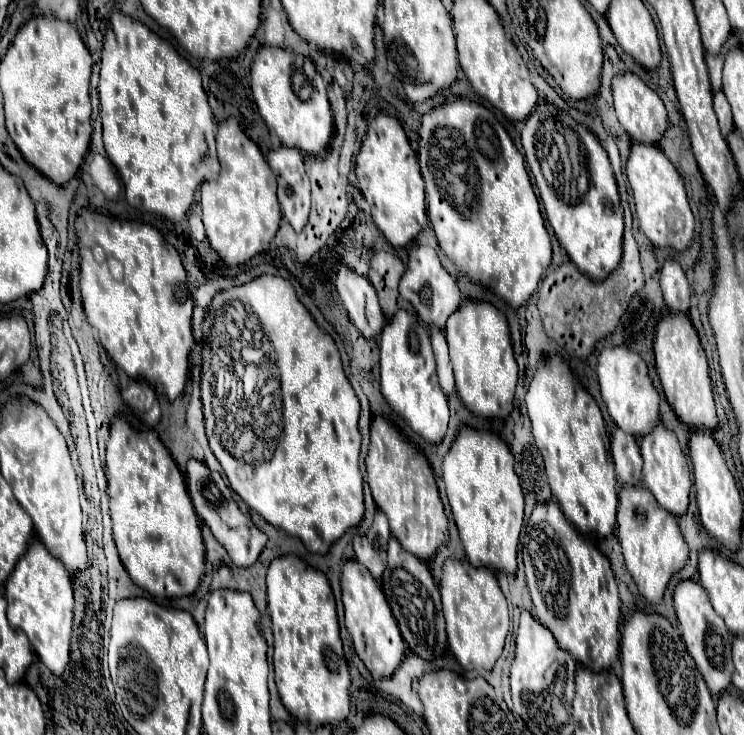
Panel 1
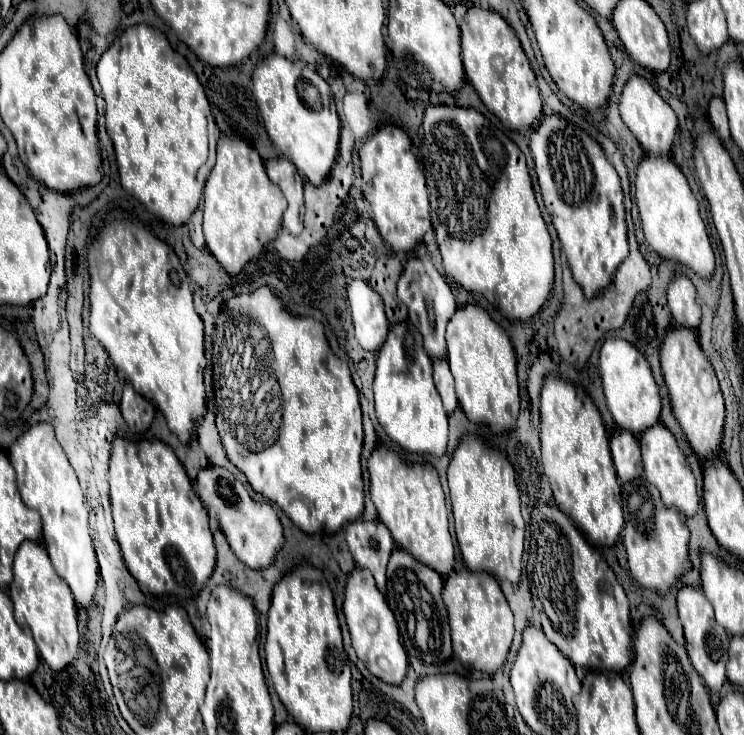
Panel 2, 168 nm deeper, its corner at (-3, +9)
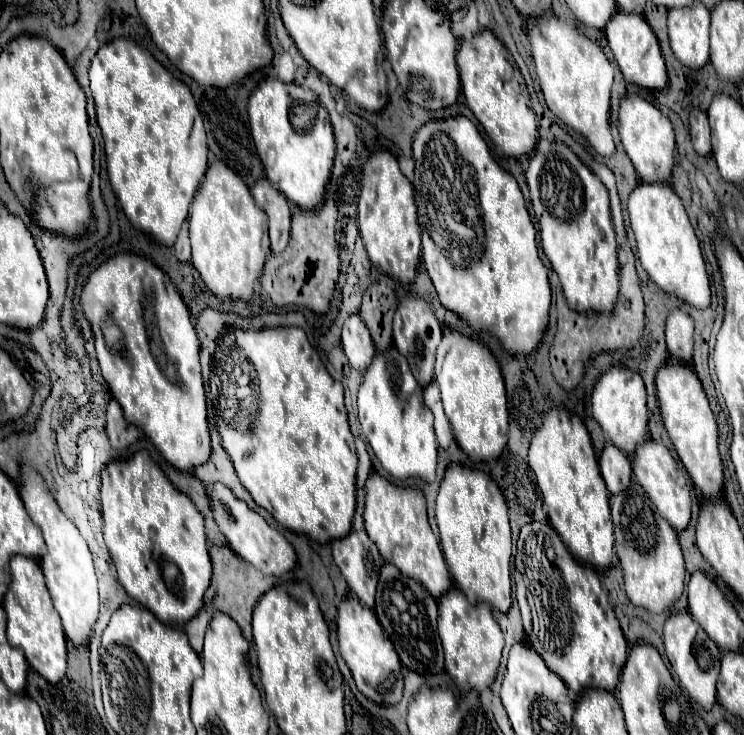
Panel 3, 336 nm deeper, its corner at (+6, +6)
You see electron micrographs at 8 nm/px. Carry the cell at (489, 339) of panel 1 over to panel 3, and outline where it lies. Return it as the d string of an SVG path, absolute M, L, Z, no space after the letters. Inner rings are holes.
M443 327L443 339L437 347L435 381L441 389L445 415L461 449L473 461L489 461L501 455L507 445L507 395L497 359L481 341L475 341L455 329Z

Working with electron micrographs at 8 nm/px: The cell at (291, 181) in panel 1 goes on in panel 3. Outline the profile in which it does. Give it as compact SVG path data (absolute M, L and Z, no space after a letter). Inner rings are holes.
M265 177L257 179L251 187L251 193L259 207L263 207L269 215L269 237L271 249L281 253L289 243L289 225L291 225L291 203L279 189L275 189Z

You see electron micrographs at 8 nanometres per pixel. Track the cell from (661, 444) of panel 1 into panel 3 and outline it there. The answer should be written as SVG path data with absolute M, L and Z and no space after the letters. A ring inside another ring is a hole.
M645 439L643 445L637 447L635 455L633 455L633 473L637 483L647 491L647 495L651 497L651 501L655 503L655 507L659 509L659 513L677 529L683 531L691 519L691 495L683 475L683 469L679 467L677 459L671 455L671 451L663 445L657 443L655 439Z

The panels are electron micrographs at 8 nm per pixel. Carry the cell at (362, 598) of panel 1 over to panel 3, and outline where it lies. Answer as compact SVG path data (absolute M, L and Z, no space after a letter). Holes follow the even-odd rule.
M347 595L337 613L337 633L339 633L339 651L345 663L349 665L357 689L379 705L395 705L403 695L403 675L401 661L385 637L375 613L367 605L359 605L355 595Z

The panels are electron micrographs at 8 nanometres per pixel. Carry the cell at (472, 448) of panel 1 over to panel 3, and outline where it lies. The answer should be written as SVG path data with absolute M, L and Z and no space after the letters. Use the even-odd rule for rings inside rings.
M453 463L441 481L435 513L443 555L457 587L471 603L485 601L507 611L512 604L512 538L507 505L497 483L483 471Z

